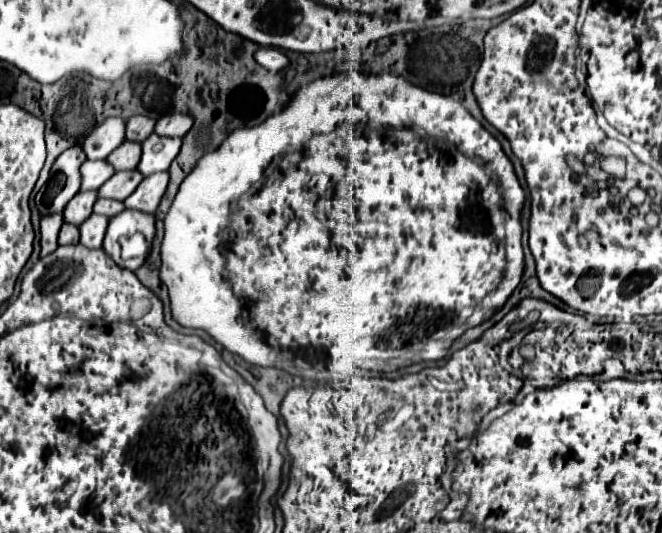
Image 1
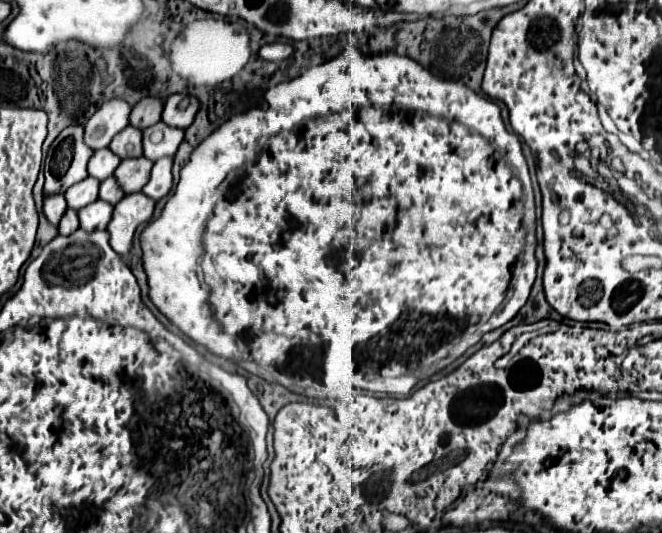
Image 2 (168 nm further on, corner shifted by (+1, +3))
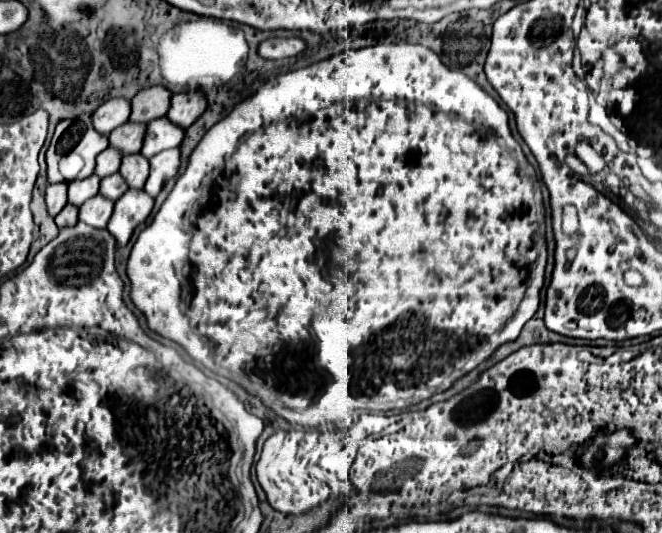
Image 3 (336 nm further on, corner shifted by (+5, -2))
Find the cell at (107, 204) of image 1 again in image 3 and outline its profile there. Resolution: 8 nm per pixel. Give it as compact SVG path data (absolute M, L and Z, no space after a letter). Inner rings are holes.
M115 173L115 175L109 175L109 177L101 179L99 195L103 195L105 199L115 201L115 199L119 199L127 189L129 189L129 187L127 187L127 183L121 179L121 175L119 175L119 173Z

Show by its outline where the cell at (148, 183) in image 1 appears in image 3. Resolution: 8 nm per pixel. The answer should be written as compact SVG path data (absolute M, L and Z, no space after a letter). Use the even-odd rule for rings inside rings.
M179 147L157 153L153 159L149 159L149 163L151 163L151 173L145 183L145 191L151 197L157 197L159 191L163 189L165 181L175 177L175 173L179 169L179 163L181 163L179 161Z

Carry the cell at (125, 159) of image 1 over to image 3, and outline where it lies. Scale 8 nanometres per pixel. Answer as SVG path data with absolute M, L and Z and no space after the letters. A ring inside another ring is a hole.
M125 123L111 131L109 135L109 145L119 149L123 155L133 155L141 151L143 145L143 135L145 135L145 125L143 123Z

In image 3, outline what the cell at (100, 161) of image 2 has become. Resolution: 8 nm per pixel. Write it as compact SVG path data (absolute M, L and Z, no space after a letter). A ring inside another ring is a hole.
M107 147L105 151L101 151L97 155L97 165L95 165L95 175L97 177L107 177L107 175L113 175L119 171L119 165L121 165L121 153L119 151L113 151L113 147Z

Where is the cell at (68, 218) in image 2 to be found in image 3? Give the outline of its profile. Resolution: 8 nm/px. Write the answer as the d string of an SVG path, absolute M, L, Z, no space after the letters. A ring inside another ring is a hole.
M65 205L65 209L55 217L55 223L57 223L57 227L59 229L63 229L63 227L73 227L75 223L77 223L77 207L73 207L73 205Z

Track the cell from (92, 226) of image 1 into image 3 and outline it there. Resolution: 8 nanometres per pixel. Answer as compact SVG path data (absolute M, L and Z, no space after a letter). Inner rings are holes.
M95 195L93 199L87 199L81 207L79 207L79 221L95 227L95 229L105 229L107 221L111 217L113 211L113 201Z

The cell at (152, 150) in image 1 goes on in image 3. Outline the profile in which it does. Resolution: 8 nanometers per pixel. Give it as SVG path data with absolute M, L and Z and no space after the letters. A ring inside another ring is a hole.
M153 119L153 123L147 123L147 133L145 133L145 141L143 141L143 149L141 155L151 159L153 155L165 151L165 149L173 149L179 147L183 141L185 131L173 123L169 123L167 119Z

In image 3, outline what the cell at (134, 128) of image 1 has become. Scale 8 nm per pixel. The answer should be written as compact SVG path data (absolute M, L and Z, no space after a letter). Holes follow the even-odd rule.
M161 85L149 87L147 91L139 91L131 101L129 121L149 123L153 119L163 117L167 113L167 109L169 109L169 99L171 99L171 91L167 91Z

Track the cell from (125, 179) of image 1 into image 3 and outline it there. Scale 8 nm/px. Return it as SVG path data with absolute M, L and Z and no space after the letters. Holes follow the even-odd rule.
M137 153L137 155L125 155L121 159L121 169L119 169L121 177L127 181L127 185L131 189L143 189L145 179L149 175L149 161Z

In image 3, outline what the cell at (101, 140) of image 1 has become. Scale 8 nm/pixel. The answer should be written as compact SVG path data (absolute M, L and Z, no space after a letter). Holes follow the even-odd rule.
M109 99L93 113L93 127L101 135L109 135L113 129L129 121L131 105L127 99Z

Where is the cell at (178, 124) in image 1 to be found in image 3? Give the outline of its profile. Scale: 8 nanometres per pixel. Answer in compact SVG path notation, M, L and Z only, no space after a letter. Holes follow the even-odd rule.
M177 93L171 97L171 107L167 111L167 119L175 123L181 129L187 129L191 123L197 121L197 117L205 111L207 101L203 93Z

